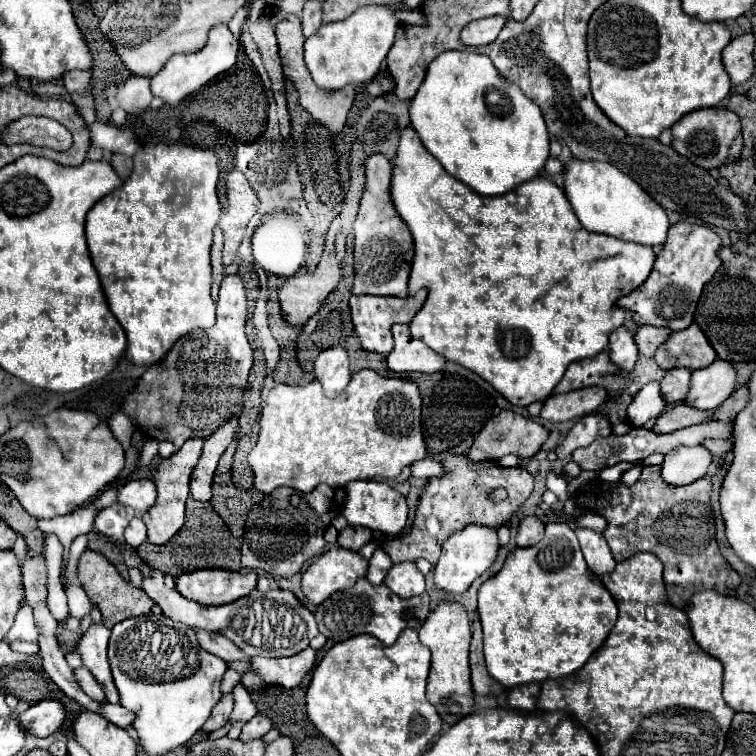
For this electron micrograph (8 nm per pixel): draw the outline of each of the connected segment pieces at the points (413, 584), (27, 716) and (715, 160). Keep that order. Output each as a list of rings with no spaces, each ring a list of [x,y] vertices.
[[[414,562],[394,564],[384,580],[384,584],[398,596],[410,598],[424,592],[424,574]]]
[[[42,700],[18,716],[22,726],[32,730],[40,738],[58,732],[64,724],[64,718],[66,708],[58,700]]]
[[[722,106],[700,108],[700,110],[680,118],[672,126],[672,148],[676,152],[680,152],[682,156],[686,156],[692,164],[696,164],[704,170],[712,170],[712,168],[720,168],[722,164],[728,162],[728,148],[738,132],[740,132],[740,118],[732,110],[722,108]]]

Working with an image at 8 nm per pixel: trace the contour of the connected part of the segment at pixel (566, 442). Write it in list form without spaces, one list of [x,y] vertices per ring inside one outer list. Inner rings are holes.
[[[588,414],[584,418],[580,418],[570,428],[566,438],[556,446],[556,456],[560,460],[568,460],[574,450],[590,446],[596,438],[606,438],[606,436],[610,436],[608,420],[600,414]]]

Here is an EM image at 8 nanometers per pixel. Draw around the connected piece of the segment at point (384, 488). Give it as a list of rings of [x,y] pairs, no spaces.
[[[354,480],[346,486],[346,504],[342,510],[344,518],[352,526],[364,526],[370,530],[378,530],[382,534],[396,536],[404,530],[406,520],[408,520],[408,504],[406,498],[388,486],[386,482],[376,482],[376,480]]]

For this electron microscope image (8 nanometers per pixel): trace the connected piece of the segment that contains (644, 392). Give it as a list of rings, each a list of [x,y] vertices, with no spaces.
[[[650,382],[636,394],[632,404],[628,406],[628,416],[634,426],[648,426],[664,412],[664,408],[666,402],[660,396],[660,384]]]

